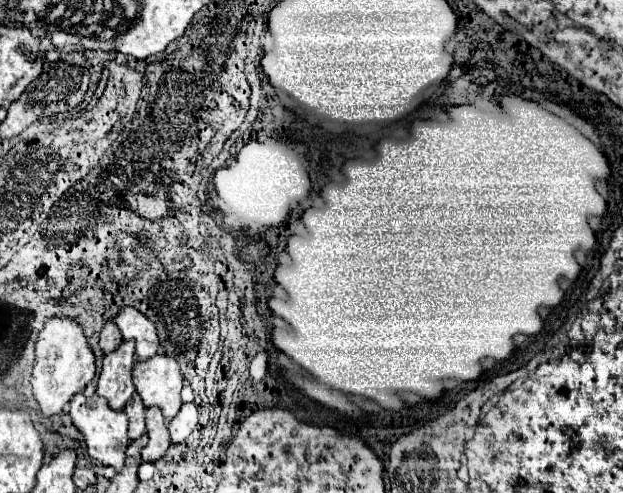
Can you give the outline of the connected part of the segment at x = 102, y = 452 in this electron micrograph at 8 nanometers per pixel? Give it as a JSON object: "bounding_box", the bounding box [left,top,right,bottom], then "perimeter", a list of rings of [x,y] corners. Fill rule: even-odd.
{"bounding_box":[68,392,130,472],"perimeter":[[[78,392],[72,396],[72,402],[68,404],[68,414],[74,422],[74,426],[84,434],[86,438],[86,446],[88,446],[88,454],[94,460],[100,460],[106,466],[112,466],[116,472],[122,470],[124,466],[124,456],[126,456],[126,448],[130,444],[126,428],[128,428],[128,416],[122,410],[112,410],[108,406],[108,402],[104,402],[104,398],[100,398],[98,394],[94,396],[86,396],[84,392]]]}

